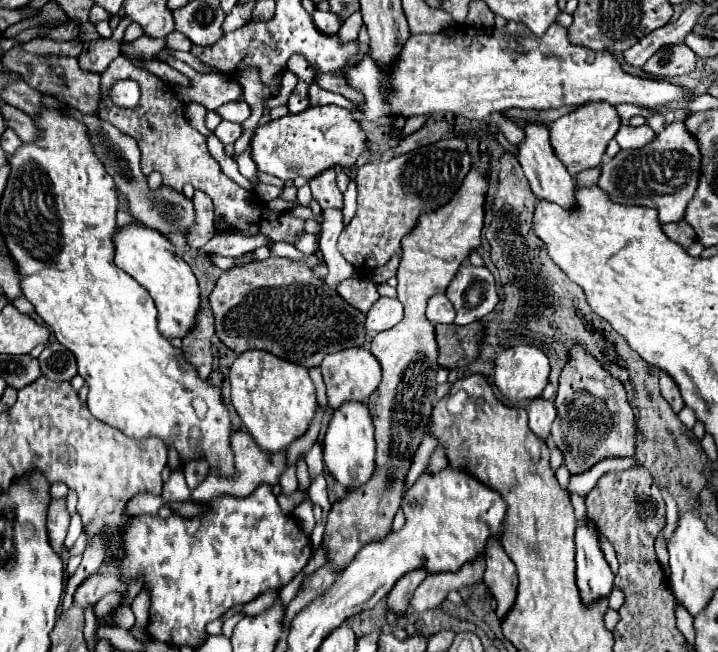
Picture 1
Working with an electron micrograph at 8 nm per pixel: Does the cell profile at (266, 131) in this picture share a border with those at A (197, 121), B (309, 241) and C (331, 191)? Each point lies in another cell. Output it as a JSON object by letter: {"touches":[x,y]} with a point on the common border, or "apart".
{"A":"apart","B":"apart","C":{"touches":[319,174]}}

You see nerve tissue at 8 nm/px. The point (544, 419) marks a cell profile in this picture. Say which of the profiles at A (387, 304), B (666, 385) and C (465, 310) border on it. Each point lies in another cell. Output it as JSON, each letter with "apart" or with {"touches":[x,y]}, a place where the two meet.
{"A":"apart","B":"apart","C":"apart"}

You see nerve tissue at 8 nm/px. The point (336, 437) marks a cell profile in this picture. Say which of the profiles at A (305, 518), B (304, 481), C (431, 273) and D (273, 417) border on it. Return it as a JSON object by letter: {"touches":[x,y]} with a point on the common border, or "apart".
{"A":"apart","B":"apart","C":{"touches":[374,450]},"D":"apart"}

